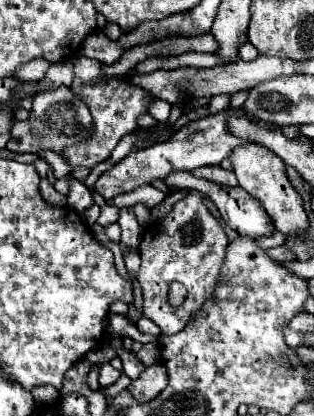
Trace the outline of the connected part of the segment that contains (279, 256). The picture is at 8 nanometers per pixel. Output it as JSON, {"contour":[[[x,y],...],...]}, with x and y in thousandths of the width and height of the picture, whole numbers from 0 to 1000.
{"contour":[[[885,591],[885,596],[854,596],[847,601],[854,620],[866,620],[873,630],[911,630],[911,625],[936,625],[943,615],[911,596],[911,591]]]}

